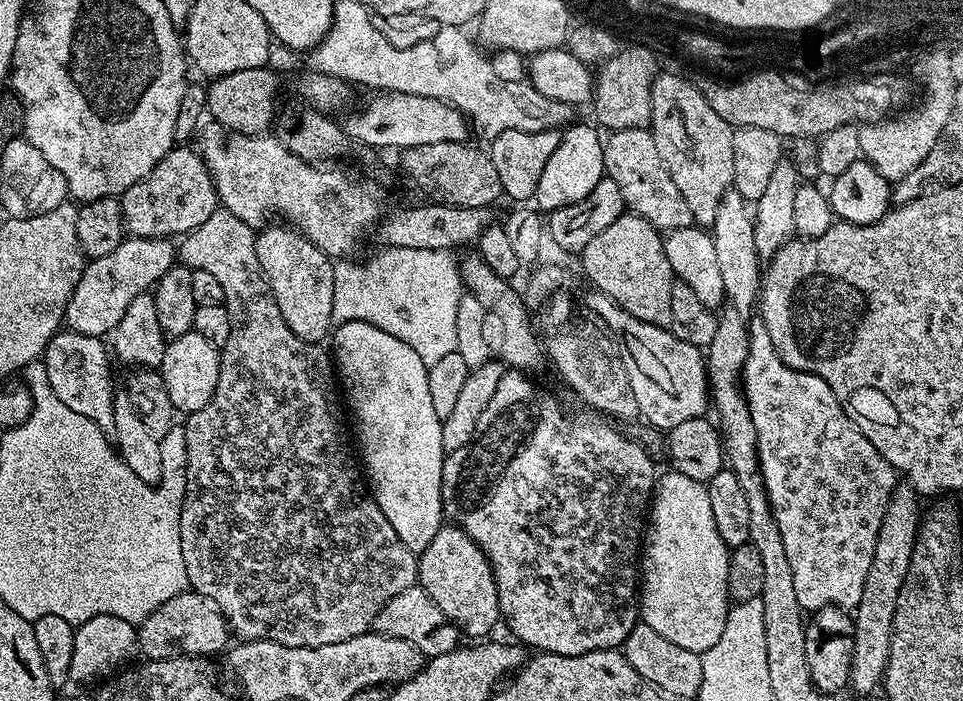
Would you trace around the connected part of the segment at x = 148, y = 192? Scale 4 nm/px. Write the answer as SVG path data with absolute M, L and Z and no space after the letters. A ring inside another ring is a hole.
M174 146L171 148L156 163L154 170L150 170L150 174L146 174L146 178L134 182L134 186L125 190L119 197L119 201L120 213L124 216L127 235L129 237L141 236L147 240L183 237L198 226L202 226L202 222L206 222L206 218L210 218L210 214L214 214L218 210L216 187L212 181L212 176L208 173L208 168L199 152L192 146Z

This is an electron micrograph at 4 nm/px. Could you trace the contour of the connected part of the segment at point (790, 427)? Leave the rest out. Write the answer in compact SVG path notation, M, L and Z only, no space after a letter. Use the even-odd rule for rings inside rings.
M758 318L752 321L753 324L749 323L746 328L748 357L743 369L743 394L757 431L760 472L773 518L781 531L786 559L793 574L794 592L801 609L808 611L809 608L812 614L831 604L855 610L862 598L866 570L870 570L870 558L874 558L878 530L886 514L888 499L898 482L898 473L848 421L838 398L834 398L834 390L830 390L822 378L786 366L774 350L764 323Z

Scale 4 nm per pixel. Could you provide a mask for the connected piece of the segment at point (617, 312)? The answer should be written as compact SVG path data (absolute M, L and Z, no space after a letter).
M593 291L588 304L592 312L620 339L619 358L630 378L630 390L634 390L636 411L645 416L656 428L667 430L678 422L703 417L710 408L708 374L701 349L674 338L667 328L634 318L626 310L614 304L605 292Z

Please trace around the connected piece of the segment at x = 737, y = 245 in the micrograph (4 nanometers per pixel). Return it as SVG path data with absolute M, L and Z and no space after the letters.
M729 190L719 203L715 220L710 225L710 235L714 244L714 254L717 255L718 270L721 271L725 303L734 314L741 319L747 316L758 298L760 277L760 258L756 255L754 246L754 222L747 201L735 190Z

